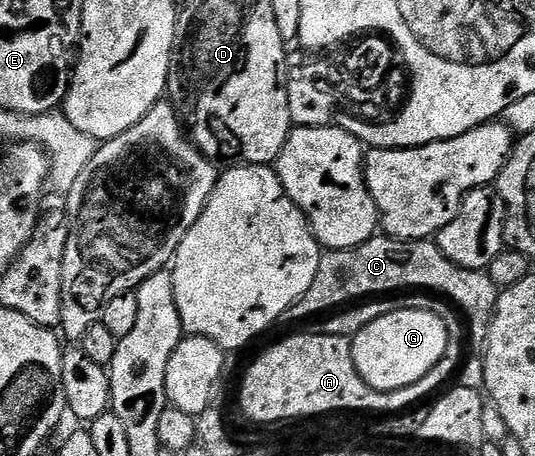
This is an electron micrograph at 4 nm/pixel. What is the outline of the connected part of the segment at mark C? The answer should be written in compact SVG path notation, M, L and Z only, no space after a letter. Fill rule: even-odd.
M375 236L355 248L325 250L319 260L319 272L315 272L315 280L311 280L311 288L307 288L305 295L294 306L287 308L284 321L301 322L312 314L325 316L358 300L389 296L394 292L432 292L434 295L444 296L464 315L467 319L468 341L473 341L477 351L470 358L468 355L459 374L459 385L481 390L485 384L484 348L489 341L489 325L493 323L493 314L497 310L499 291L488 272L468 270L447 260L436 241L400 242L398 238Z

